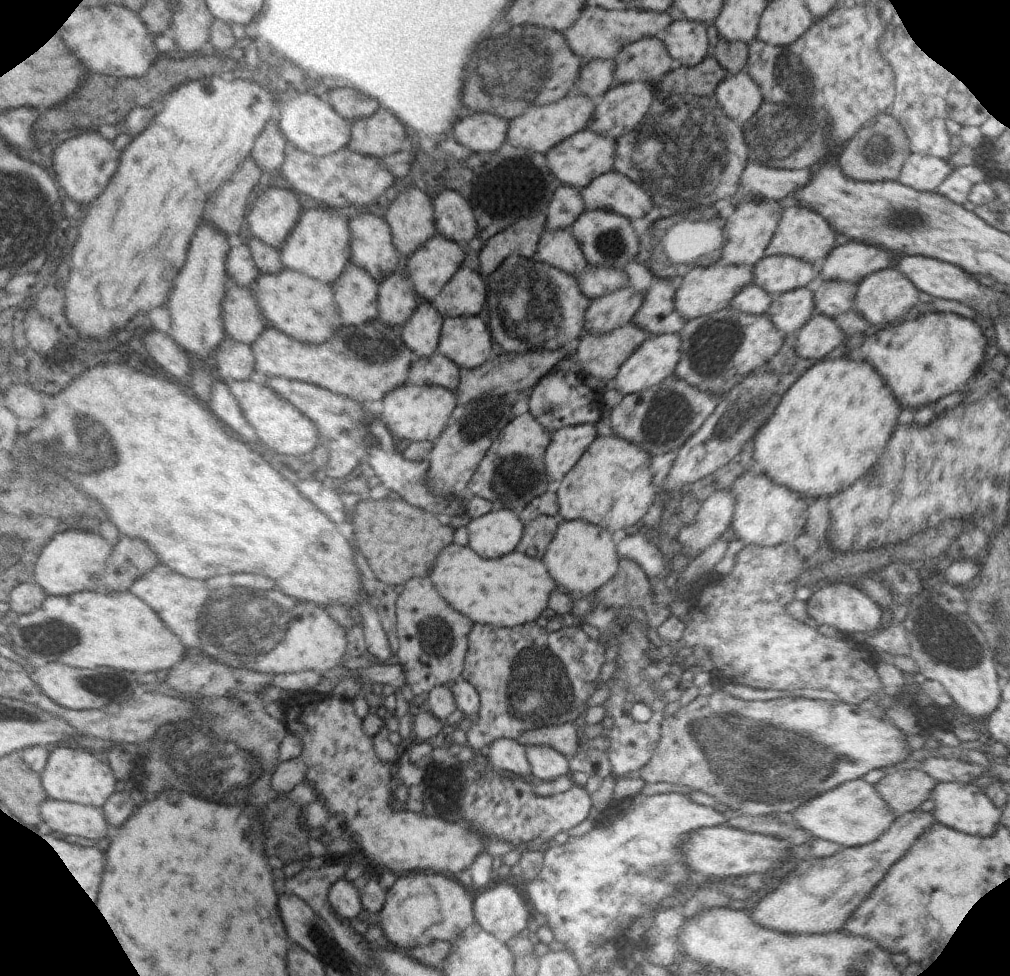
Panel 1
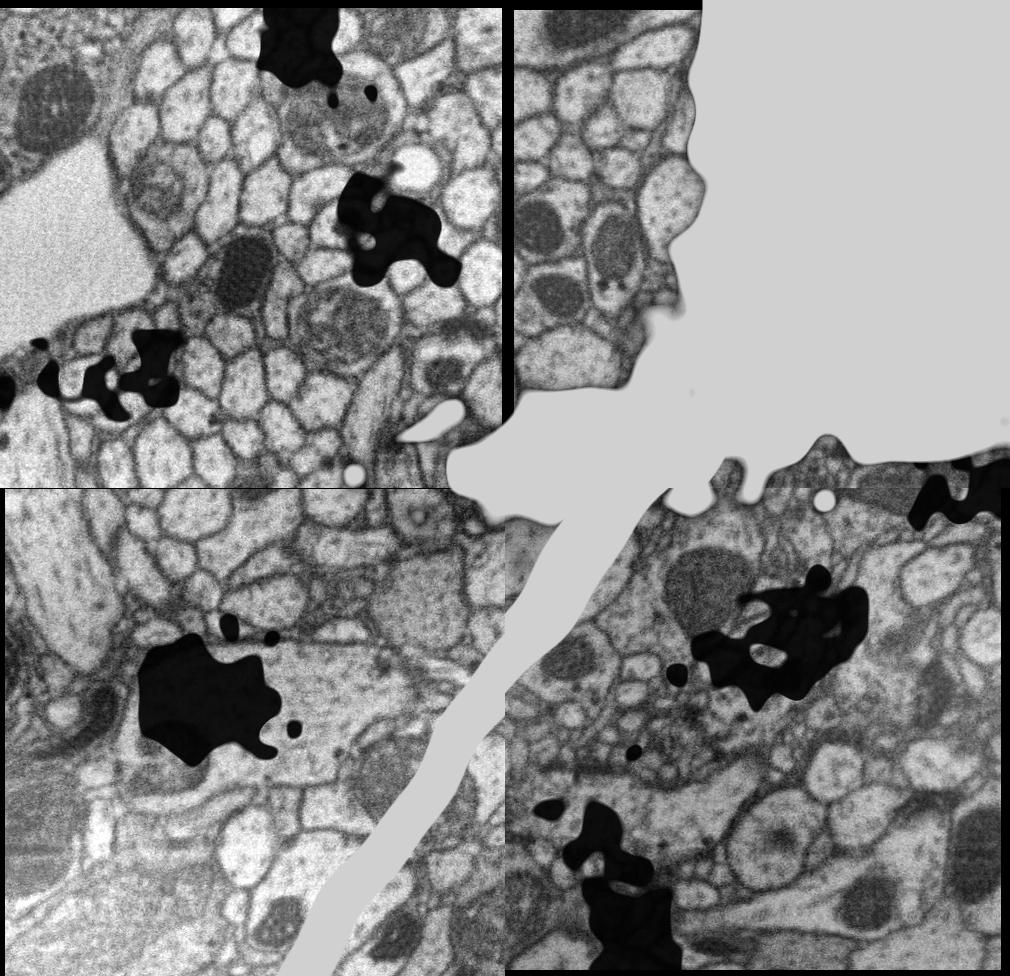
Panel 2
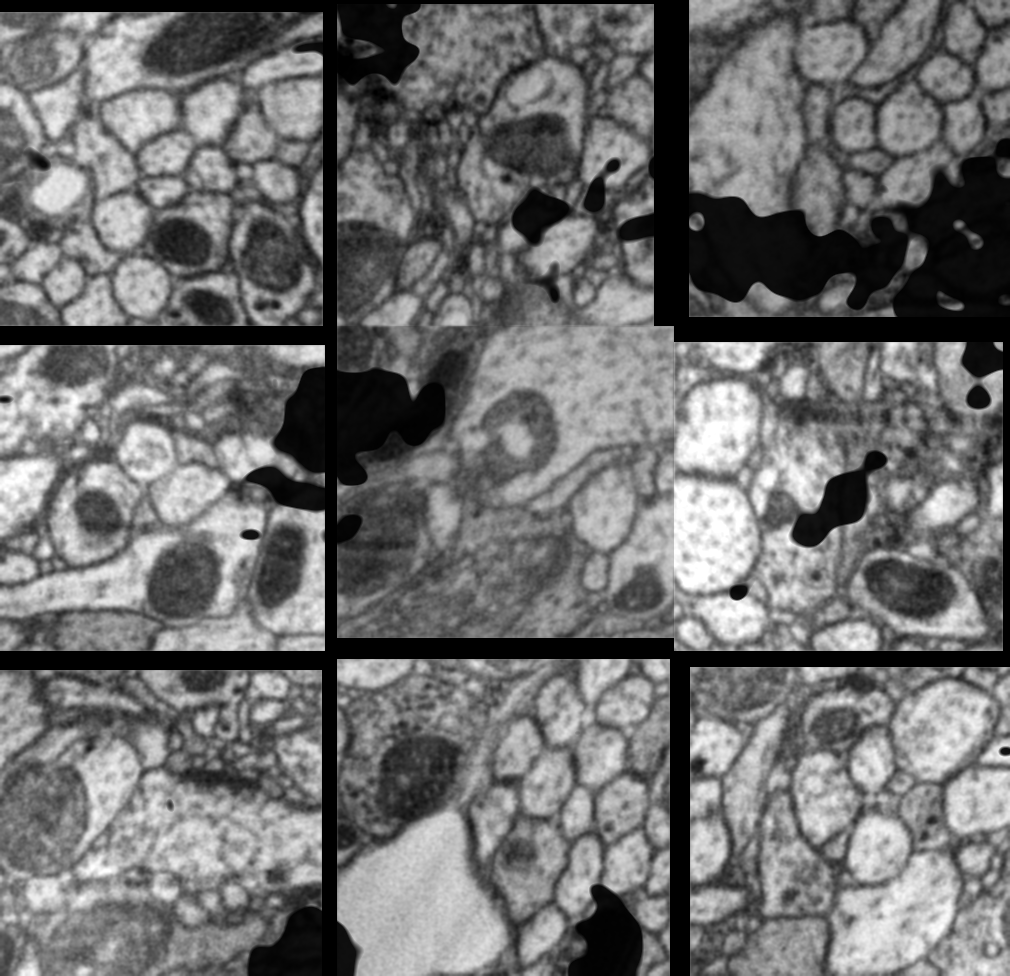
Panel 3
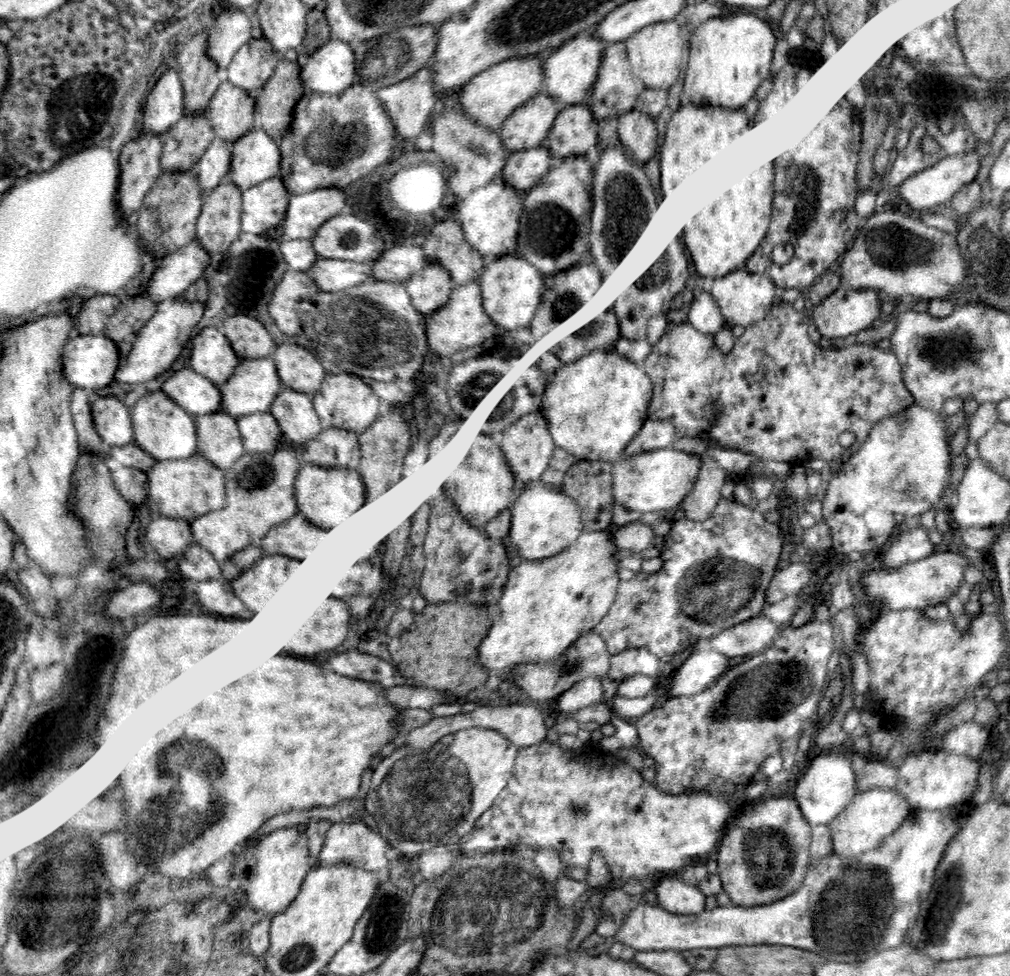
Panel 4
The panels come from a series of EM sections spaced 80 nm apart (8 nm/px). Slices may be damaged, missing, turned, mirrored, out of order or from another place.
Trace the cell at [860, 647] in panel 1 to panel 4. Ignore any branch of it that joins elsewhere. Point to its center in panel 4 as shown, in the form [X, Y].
[775, 396]

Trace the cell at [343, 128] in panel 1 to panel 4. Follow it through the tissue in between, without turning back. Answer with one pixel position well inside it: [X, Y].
[91, 358]

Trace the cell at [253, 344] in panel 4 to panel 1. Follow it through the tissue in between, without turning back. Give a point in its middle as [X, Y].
[453, 218]

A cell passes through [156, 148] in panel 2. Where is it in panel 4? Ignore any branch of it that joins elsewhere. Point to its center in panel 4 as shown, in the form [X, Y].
[167, 223]

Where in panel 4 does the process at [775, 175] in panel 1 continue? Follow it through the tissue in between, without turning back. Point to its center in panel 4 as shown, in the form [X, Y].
[410, 101]

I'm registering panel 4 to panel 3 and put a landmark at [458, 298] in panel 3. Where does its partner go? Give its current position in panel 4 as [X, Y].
[825, 622]

